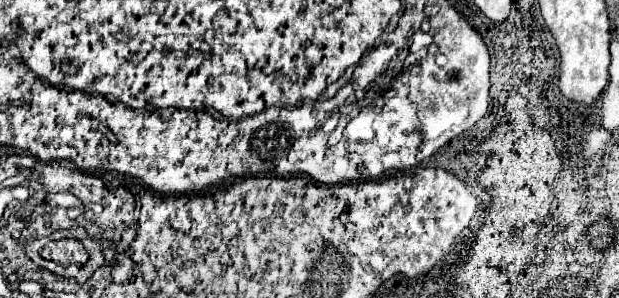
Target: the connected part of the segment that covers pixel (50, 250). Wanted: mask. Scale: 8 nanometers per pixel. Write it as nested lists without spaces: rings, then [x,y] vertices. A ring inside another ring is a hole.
[[[76,239],[51,241],[41,251],[41,256],[47,260],[53,260],[64,265],[73,262],[82,266],[87,260],[87,254],[85,254],[81,242]]]

